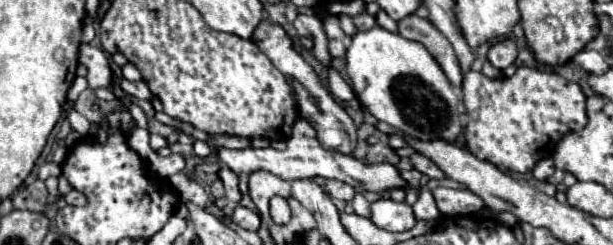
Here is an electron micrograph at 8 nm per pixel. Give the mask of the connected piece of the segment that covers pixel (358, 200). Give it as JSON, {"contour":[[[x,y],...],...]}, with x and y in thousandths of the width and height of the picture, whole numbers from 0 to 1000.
{"contour":[[[582,784],[574,816],[577,865],[587,882],[602,890],[605,882],[604,829],[589,784]]]}

